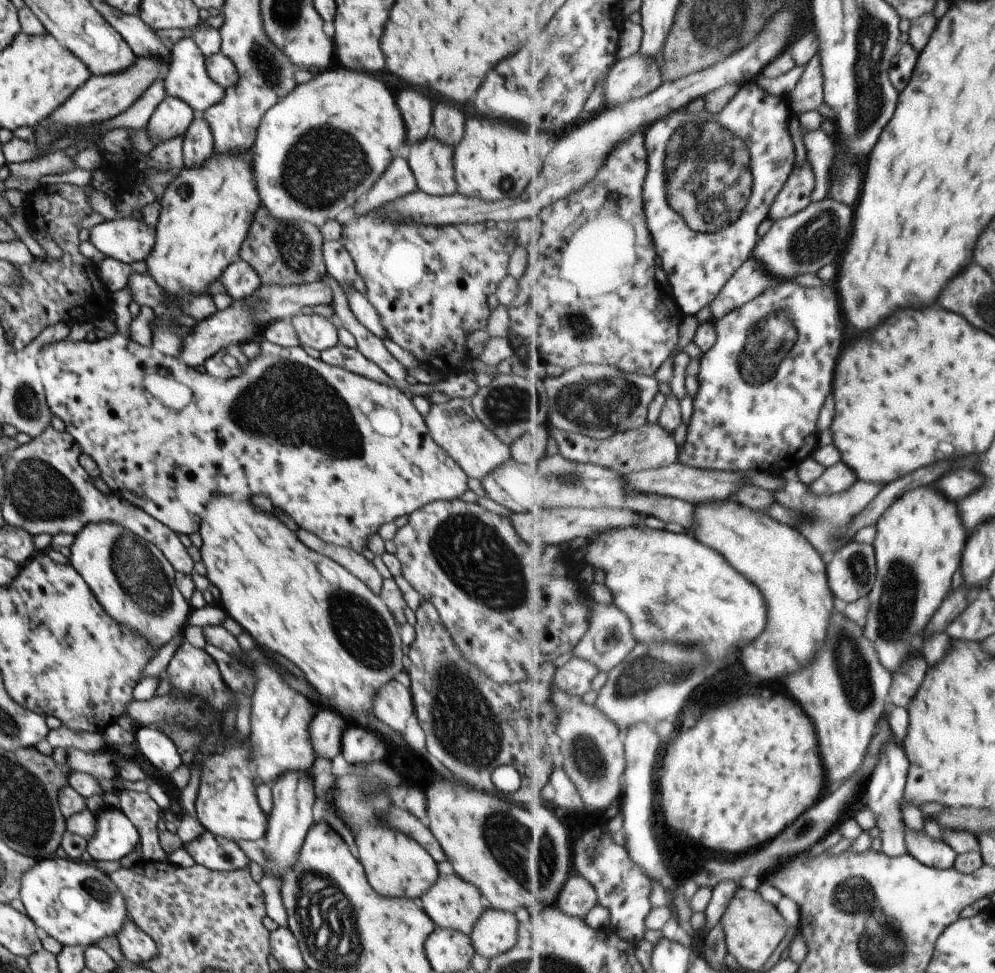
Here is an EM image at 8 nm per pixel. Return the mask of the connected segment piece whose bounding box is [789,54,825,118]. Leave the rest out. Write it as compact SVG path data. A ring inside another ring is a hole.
M819 54L809 62L807 72L803 74L801 82L797 84L797 88L791 92L789 102L793 100L792 114L798 117L799 112L809 112L809 110L817 110L825 100L825 90L823 90L823 68L821 68L821 58Z

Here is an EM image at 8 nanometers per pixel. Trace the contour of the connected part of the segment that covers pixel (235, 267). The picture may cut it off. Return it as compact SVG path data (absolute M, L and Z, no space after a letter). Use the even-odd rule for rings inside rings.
M241 258L227 266L227 270L221 272L219 282L223 284L225 292L232 300L247 299L261 286L255 270L252 270L251 266Z

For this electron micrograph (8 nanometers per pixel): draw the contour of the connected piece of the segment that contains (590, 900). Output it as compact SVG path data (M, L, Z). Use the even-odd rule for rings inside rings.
M577 872L569 880L569 884L565 884L564 891L561 892L560 898L557 900L557 906L564 914L581 918L581 920L585 920L587 914L593 908L597 908L599 904L595 886L582 875L578 875Z

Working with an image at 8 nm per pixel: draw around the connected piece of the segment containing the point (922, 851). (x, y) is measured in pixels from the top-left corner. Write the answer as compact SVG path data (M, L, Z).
M907 828L907 848L909 853L931 868L949 870L955 867L957 852L942 838L935 840L925 830L915 832Z

